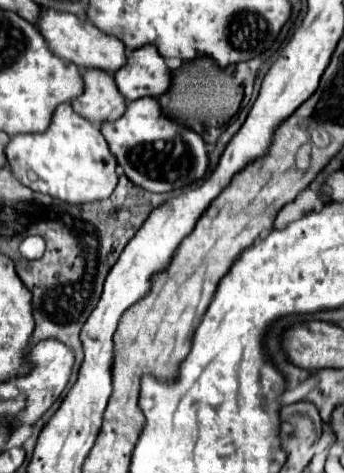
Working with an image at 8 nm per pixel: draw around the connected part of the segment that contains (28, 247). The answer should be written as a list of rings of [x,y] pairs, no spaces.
[[[37,235],[27,237],[27,239],[21,243],[19,251],[21,251],[21,255],[27,257],[27,259],[39,259],[39,257],[43,255],[43,251],[45,251],[45,241],[43,241],[43,237],[37,237]]]

